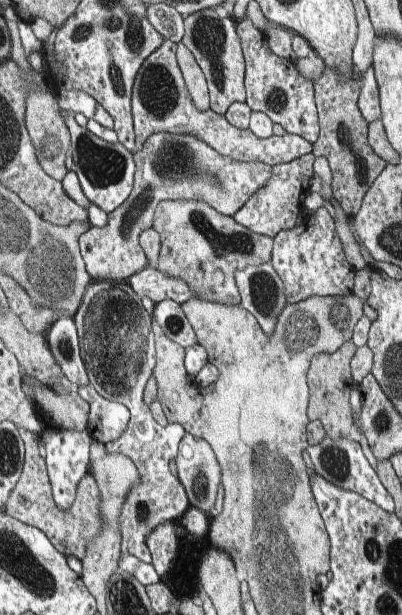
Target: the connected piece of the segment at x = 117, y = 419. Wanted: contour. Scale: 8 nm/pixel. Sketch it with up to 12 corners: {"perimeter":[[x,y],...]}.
{"perimeter":[[90,384],[76,387],[88,402],[87,431],[100,444],[126,432],[131,413]]}

